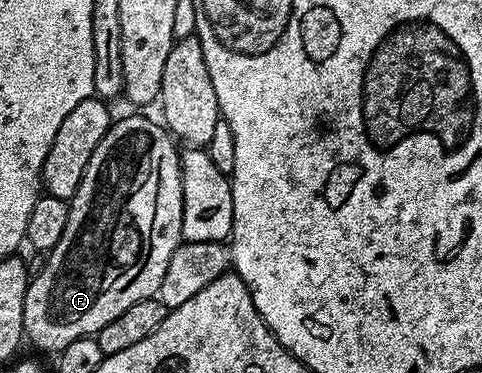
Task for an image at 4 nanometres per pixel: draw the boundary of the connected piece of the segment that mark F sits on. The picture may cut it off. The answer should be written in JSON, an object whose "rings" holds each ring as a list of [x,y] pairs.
{"rings":[[[129,115],[126,119],[121,119],[110,126],[109,132],[99,141],[99,149],[91,157],[87,169],[83,173],[83,181],[79,189],[68,200],[69,216],[67,217],[67,229],[63,229],[63,237],[59,237],[59,245],[55,245],[53,250],[48,252],[45,264],[41,267],[41,272],[34,274],[29,280],[29,288],[25,294],[25,308],[23,317],[25,318],[25,335],[41,351],[53,351],[60,353],[71,341],[88,339],[96,336],[107,321],[115,321],[123,309],[131,309],[135,301],[152,299],[160,292],[163,285],[163,275],[167,273],[167,265],[171,262],[171,257],[176,253],[177,248],[182,246],[181,226],[183,225],[183,213],[181,212],[181,157],[178,144],[172,135],[156,118],[148,119],[145,115]]]}

